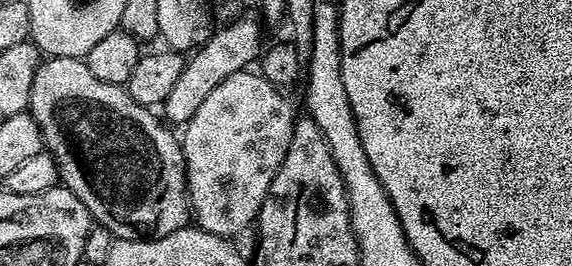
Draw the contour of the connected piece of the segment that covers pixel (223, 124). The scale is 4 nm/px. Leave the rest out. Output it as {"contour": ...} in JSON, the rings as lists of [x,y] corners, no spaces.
{"contour":[[[253,70],[238,71],[224,78],[206,97],[195,114],[184,125],[180,143],[186,159],[186,193],[190,195],[192,220],[199,228],[217,236],[238,238],[246,227],[258,218],[264,198],[270,192],[272,178],[288,154],[296,119],[294,104],[277,84],[268,82]]]}

